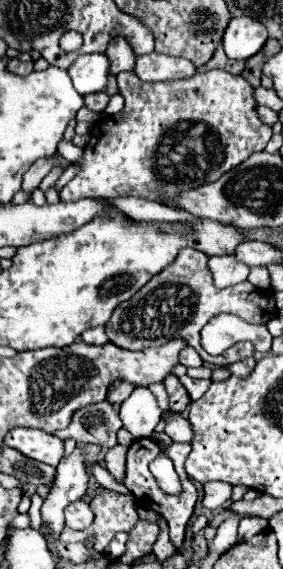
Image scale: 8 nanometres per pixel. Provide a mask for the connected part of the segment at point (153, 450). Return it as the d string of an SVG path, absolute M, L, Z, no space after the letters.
M136 439L136 441L130 445L130 449L128 449L124 485L134 493L136 503L138 503L140 507L154 511L154 513L162 515L162 517L168 521L168 525L170 525L170 539L172 539L172 543L180 549L180 545L182 545L182 541L184 541L186 523L188 523L188 519L192 517L194 503L196 503L196 499L198 499L196 487L194 487L194 483L188 479L188 475L186 475L186 471L184 471L184 461L186 461L186 457L188 457L188 453L190 453L190 445L188 445L188 443L174 443L174 445L168 449L168 455L170 455L170 459L174 461L176 473L180 475L180 483L182 483L182 493L180 493L180 495L168 495L168 493L164 493L164 491L158 487L154 475L150 473L148 463L150 463L154 457L158 457L158 453L160 453L160 447L158 447L156 441L152 441L152 439Z

